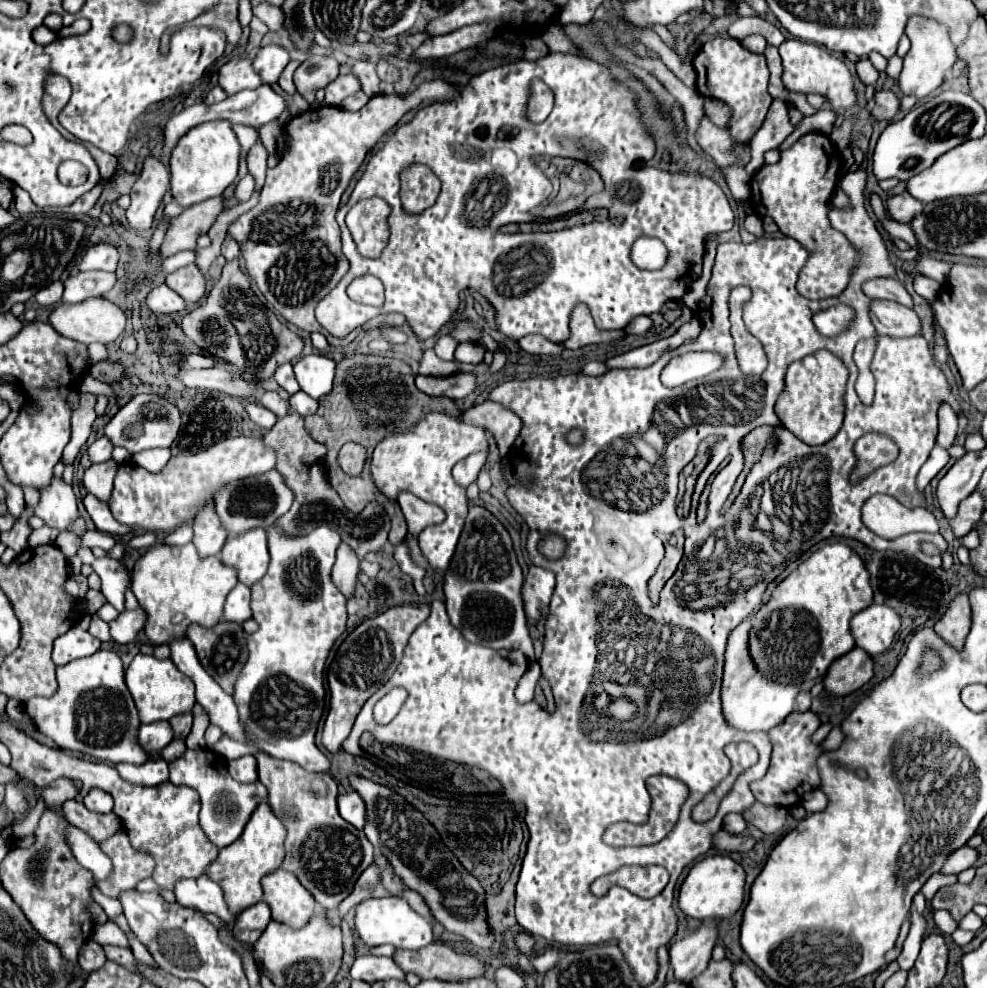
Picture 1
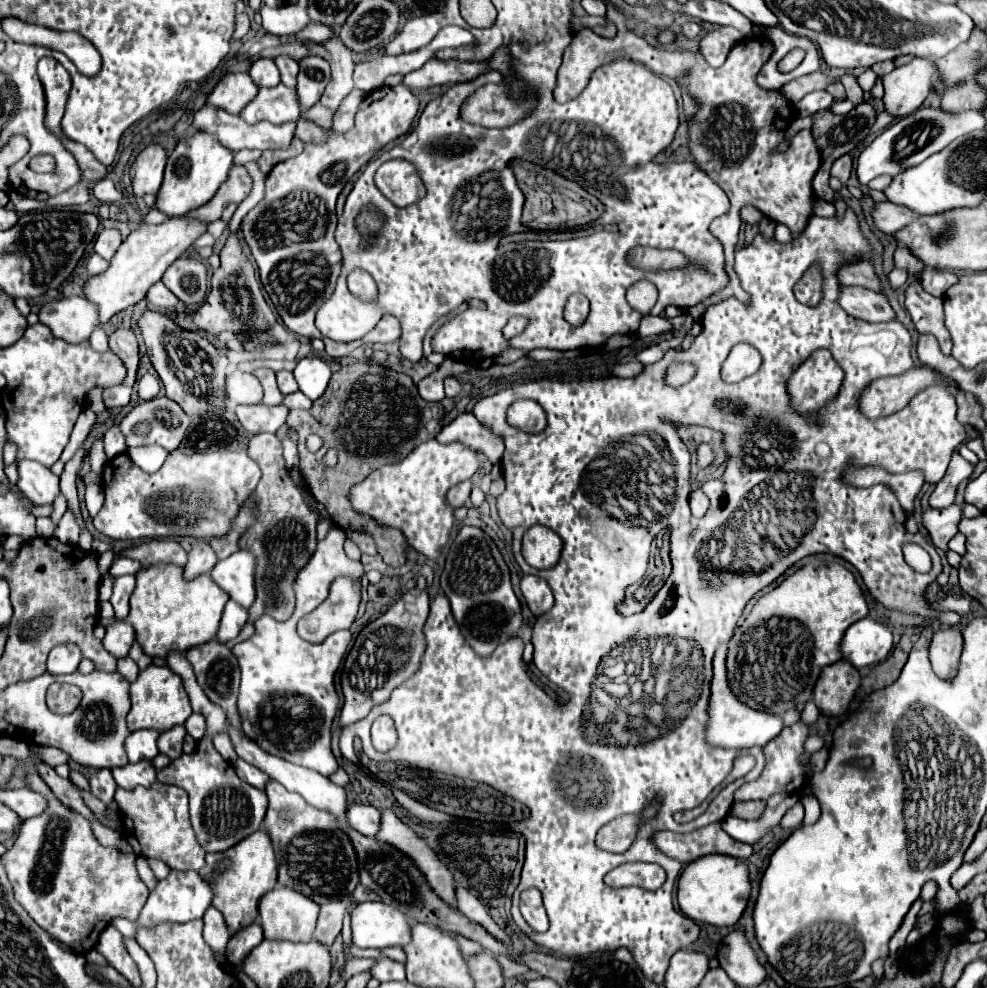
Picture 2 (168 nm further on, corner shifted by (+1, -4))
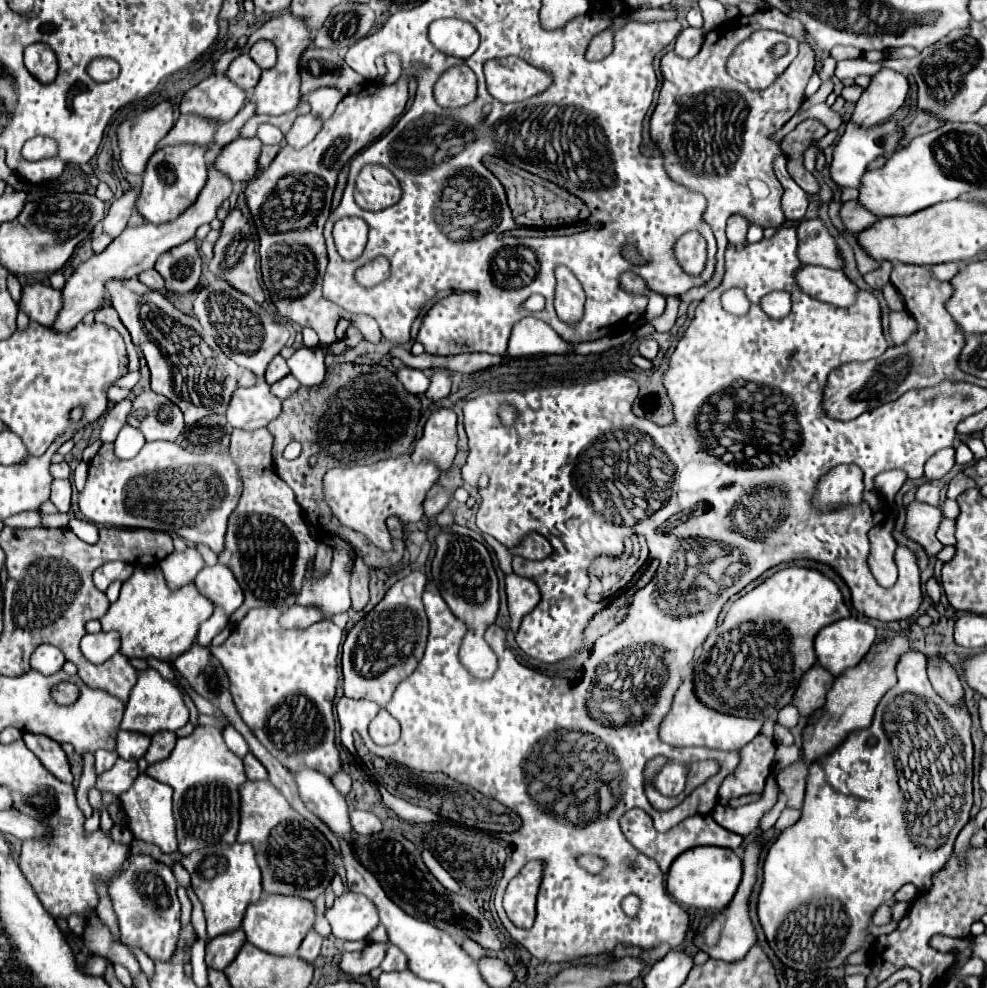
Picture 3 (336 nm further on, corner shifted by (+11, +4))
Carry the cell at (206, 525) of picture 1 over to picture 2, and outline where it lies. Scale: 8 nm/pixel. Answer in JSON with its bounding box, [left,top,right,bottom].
[183,542,217,580]

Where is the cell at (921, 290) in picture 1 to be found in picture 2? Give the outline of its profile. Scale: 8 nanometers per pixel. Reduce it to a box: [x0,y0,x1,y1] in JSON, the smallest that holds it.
[921,268,959,296]

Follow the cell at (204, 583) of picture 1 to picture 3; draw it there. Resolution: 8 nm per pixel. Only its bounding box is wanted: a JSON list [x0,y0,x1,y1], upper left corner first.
[101,564,215,662]

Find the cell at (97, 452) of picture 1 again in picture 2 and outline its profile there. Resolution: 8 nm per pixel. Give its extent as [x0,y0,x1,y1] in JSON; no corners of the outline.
[103,426,127,458]

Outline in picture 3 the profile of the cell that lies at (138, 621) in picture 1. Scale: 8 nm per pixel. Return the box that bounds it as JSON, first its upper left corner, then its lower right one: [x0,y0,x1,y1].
[81,630,121,664]

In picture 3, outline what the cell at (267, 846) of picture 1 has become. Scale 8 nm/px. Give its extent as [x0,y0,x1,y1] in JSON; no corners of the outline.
[131,840,263,938]

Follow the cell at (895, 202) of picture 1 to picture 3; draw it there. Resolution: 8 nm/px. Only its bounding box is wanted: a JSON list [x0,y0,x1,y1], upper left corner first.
[841,200,879,232]

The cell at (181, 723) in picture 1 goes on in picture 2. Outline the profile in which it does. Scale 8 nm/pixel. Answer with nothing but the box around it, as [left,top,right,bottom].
[157,728,185,760]

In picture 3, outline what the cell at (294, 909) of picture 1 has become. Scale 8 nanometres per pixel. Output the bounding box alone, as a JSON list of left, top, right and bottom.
[241,894,315,956]

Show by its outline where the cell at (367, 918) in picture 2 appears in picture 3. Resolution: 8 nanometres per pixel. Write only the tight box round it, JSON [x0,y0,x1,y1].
[325,892,379,940]

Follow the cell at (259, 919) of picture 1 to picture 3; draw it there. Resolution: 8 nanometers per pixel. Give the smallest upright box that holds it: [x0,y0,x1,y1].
[205,930,245,970]

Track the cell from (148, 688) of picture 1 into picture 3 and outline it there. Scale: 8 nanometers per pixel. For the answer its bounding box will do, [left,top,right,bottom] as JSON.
[121,668,189,736]

